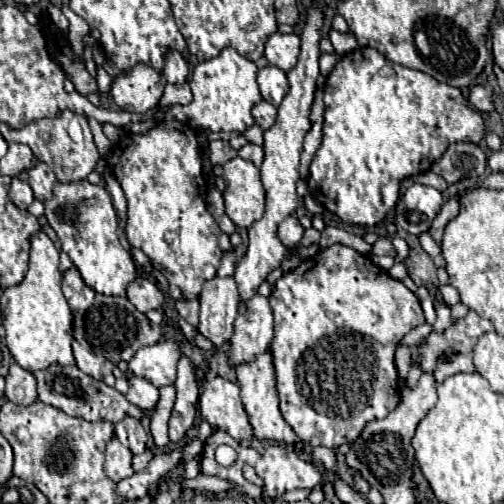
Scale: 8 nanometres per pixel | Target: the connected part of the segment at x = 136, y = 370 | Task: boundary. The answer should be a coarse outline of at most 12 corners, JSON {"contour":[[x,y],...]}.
{"contour":[[157,342],[131,358],[115,390],[131,378],[157,388],[173,384],[181,352],[177,342]]}

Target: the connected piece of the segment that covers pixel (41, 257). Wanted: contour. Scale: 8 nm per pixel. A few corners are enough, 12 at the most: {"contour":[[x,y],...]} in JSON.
{"contour":[[31,236],[29,270],[1,296],[25,370],[75,364],[59,250]]}

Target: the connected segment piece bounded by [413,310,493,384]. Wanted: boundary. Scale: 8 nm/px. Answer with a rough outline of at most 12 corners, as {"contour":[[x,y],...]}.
{"contour":[[469,310],[415,346],[421,370],[441,384],[475,372],[471,352],[491,320]]}

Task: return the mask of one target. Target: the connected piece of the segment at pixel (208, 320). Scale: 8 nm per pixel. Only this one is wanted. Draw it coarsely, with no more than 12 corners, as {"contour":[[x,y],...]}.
{"contour":[[203,282],[197,330],[215,346],[233,334],[237,282]]}

